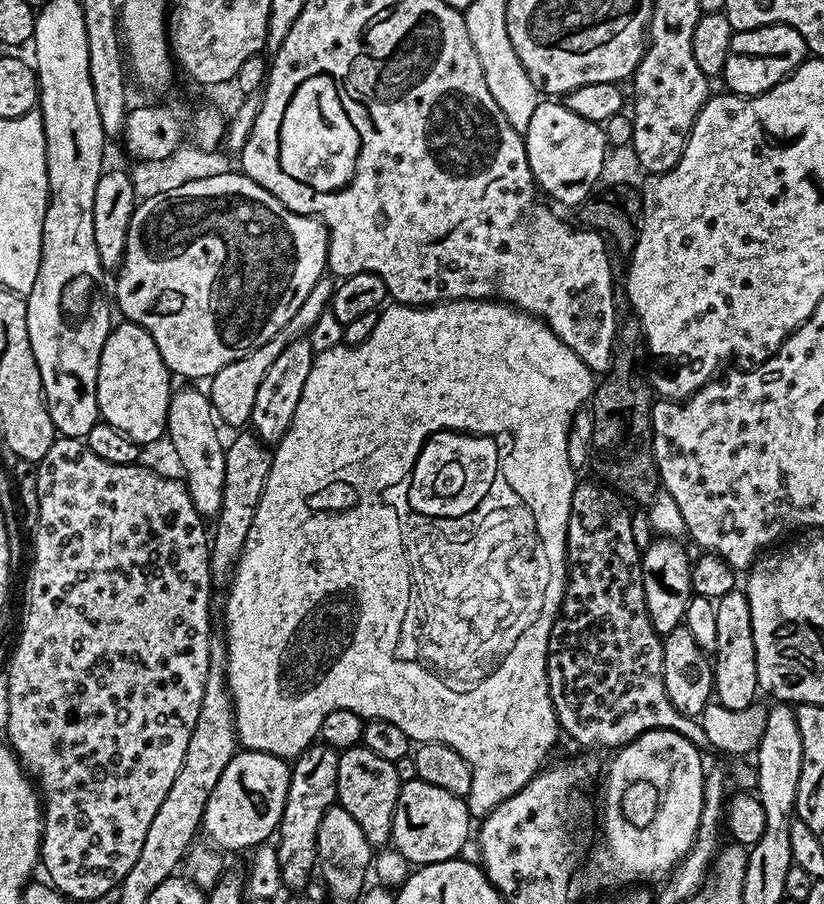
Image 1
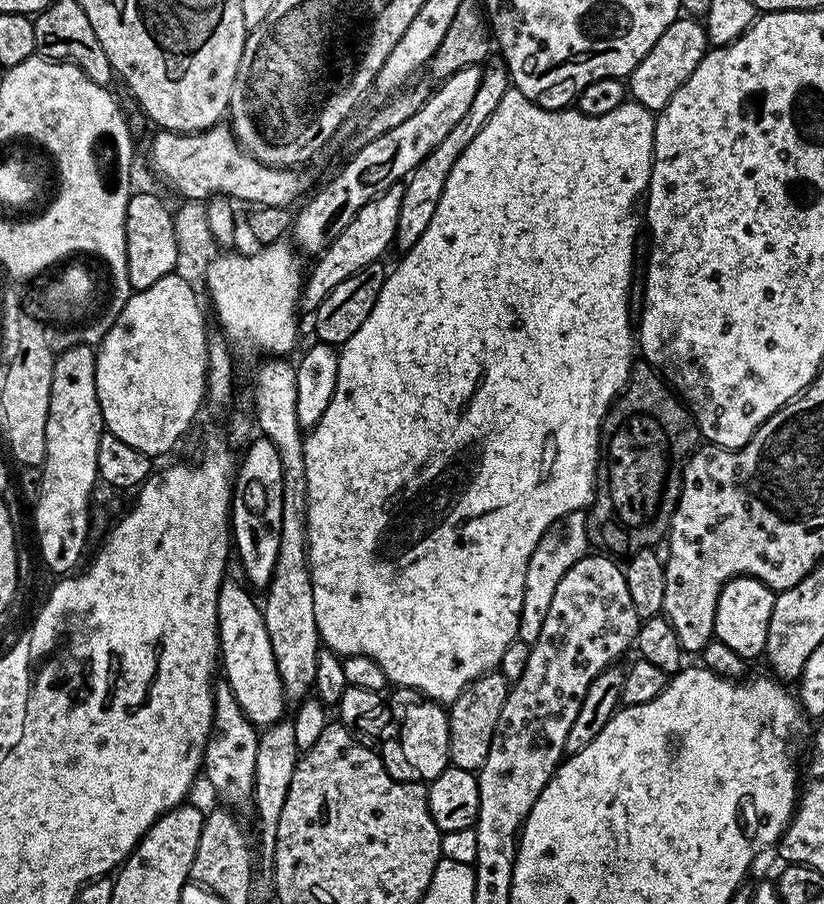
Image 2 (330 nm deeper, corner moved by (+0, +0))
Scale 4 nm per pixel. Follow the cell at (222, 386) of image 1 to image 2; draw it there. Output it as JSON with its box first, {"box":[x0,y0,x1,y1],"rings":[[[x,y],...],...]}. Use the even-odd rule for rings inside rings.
{"box":[299,183,404,314],"rings":[[[399,183],[390,186],[385,192],[374,197],[358,214],[354,214],[354,222],[330,242],[330,246],[324,252],[320,253],[316,264],[307,273],[304,287],[300,289],[299,307],[308,311],[308,314],[315,313],[316,307],[324,301],[334,290],[334,286],[339,286],[350,278],[350,274],[358,274],[366,266],[377,263],[381,259],[380,255],[389,247],[393,247],[396,239],[396,230],[398,228],[398,210],[402,210],[402,194],[404,193],[404,184]]]}

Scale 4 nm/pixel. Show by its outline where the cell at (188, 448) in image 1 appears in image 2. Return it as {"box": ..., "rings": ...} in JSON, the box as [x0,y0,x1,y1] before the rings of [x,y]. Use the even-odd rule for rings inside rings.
{"box":[218,578,286,724],"rings":[[[225,578],[218,590],[218,660],[222,665],[222,676],[224,672],[223,679],[230,686],[230,690],[234,690],[234,698],[238,698],[238,706],[242,706],[242,714],[246,714],[252,724],[279,724],[286,716],[286,697],[274,650],[270,650],[270,634],[266,634],[264,609],[251,596],[253,593],[237,580]]]}

